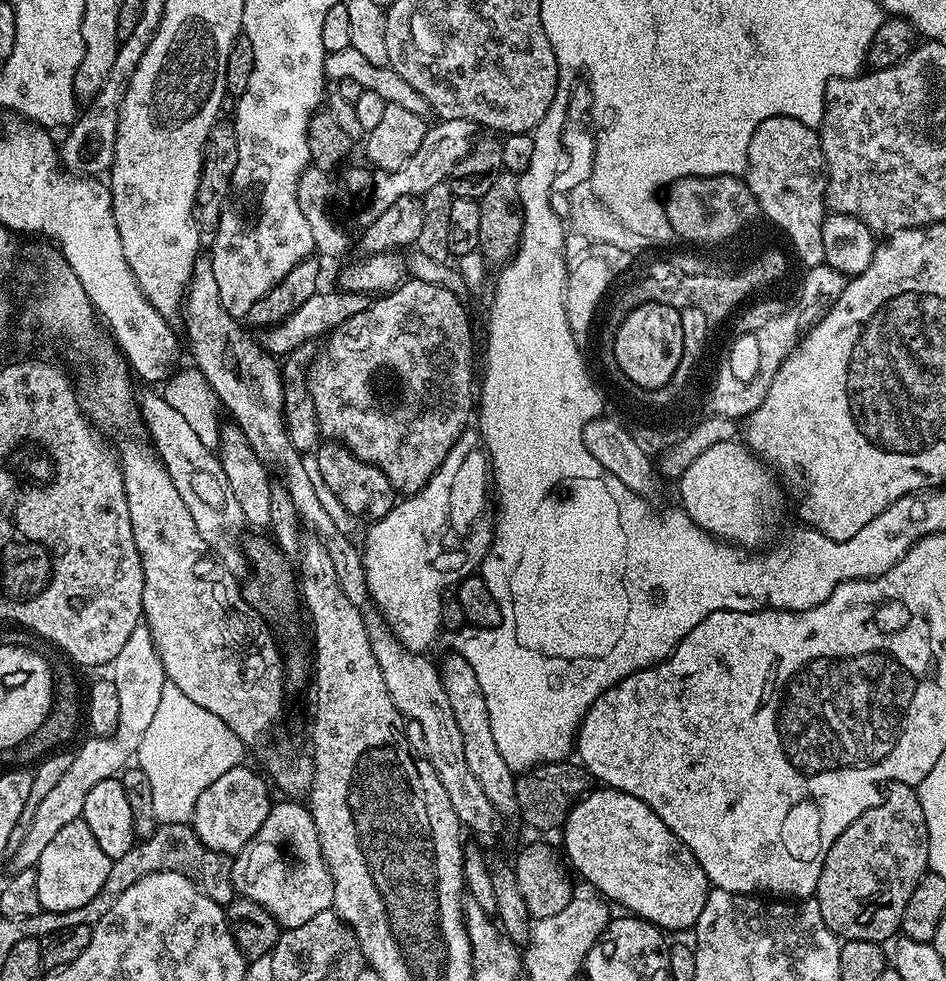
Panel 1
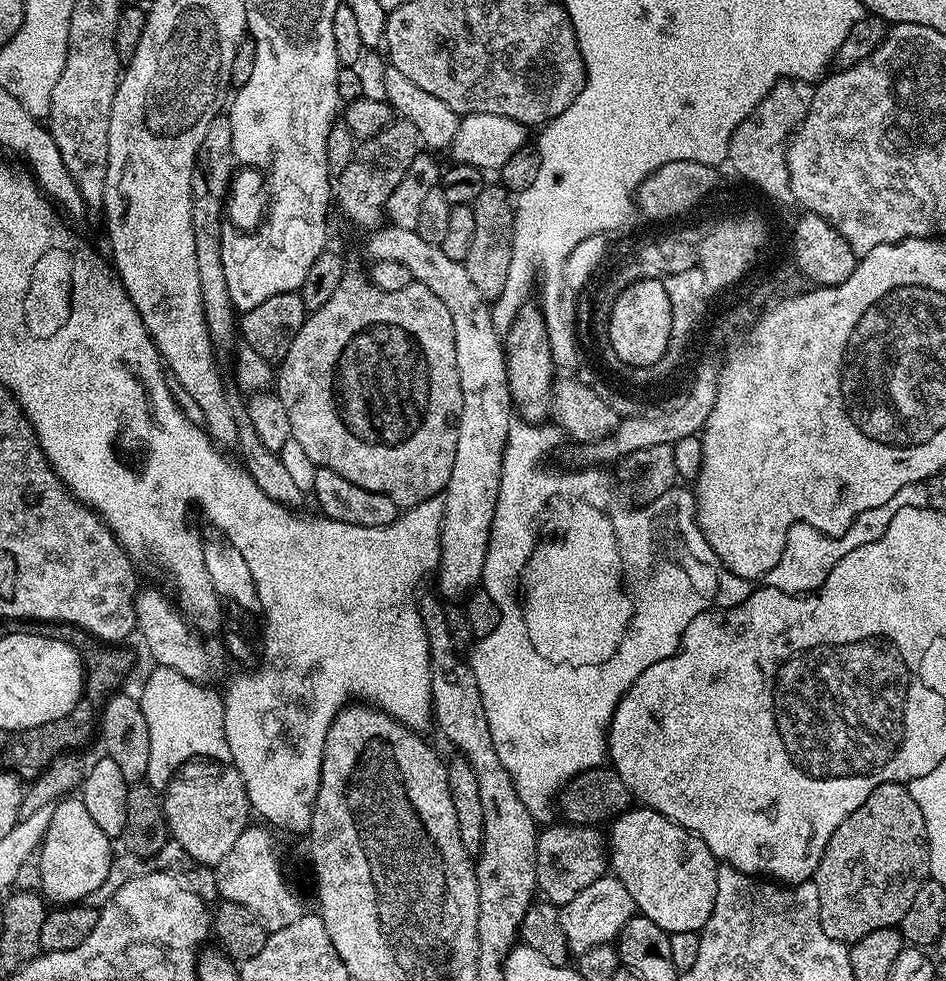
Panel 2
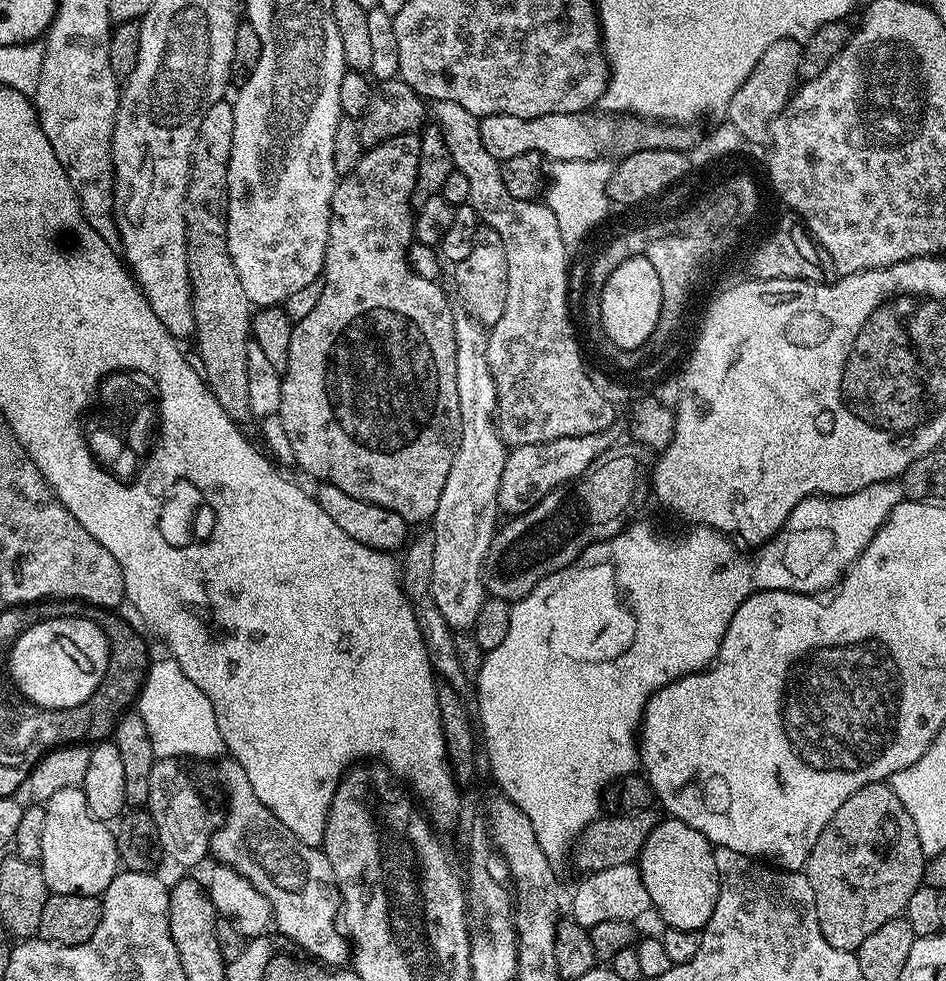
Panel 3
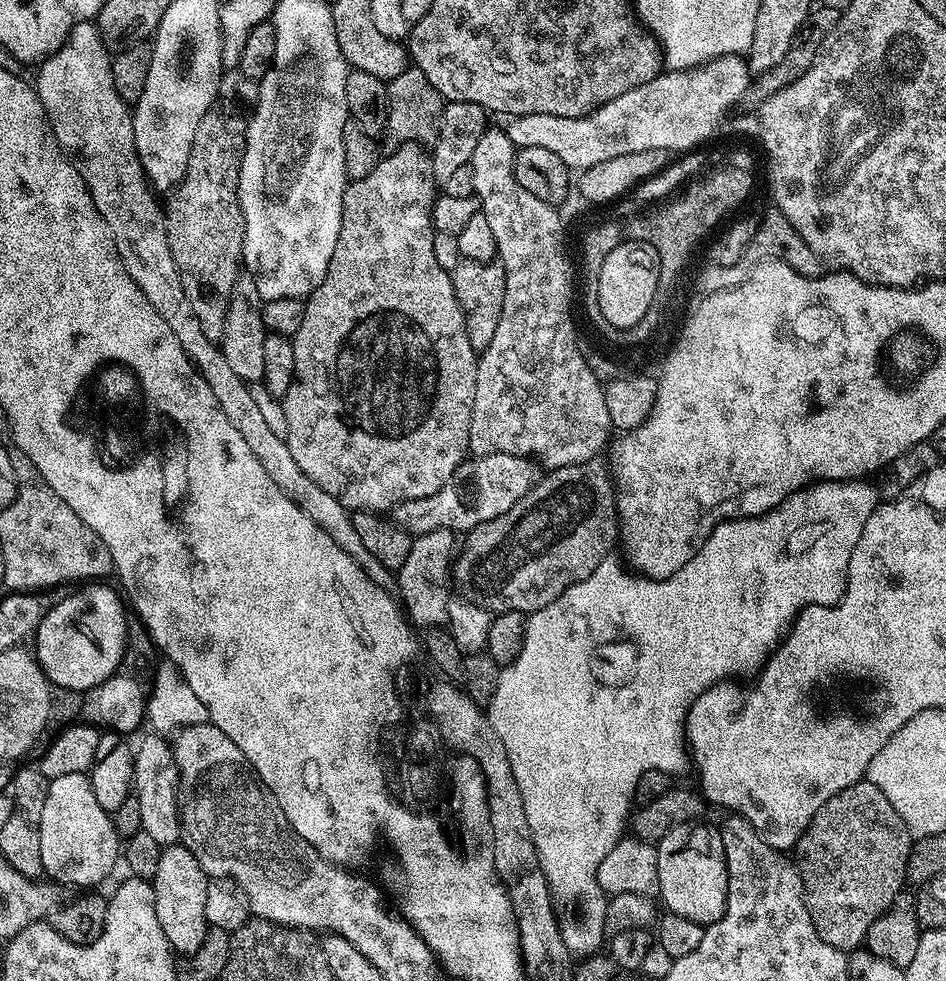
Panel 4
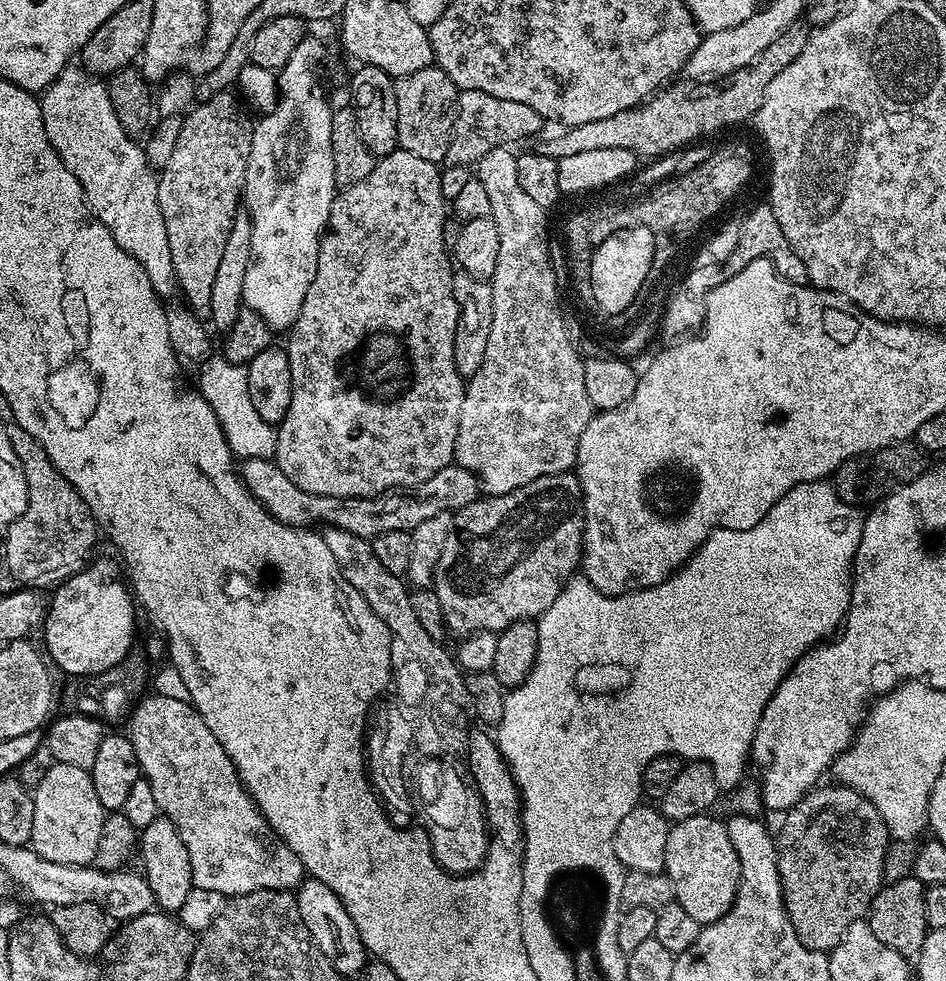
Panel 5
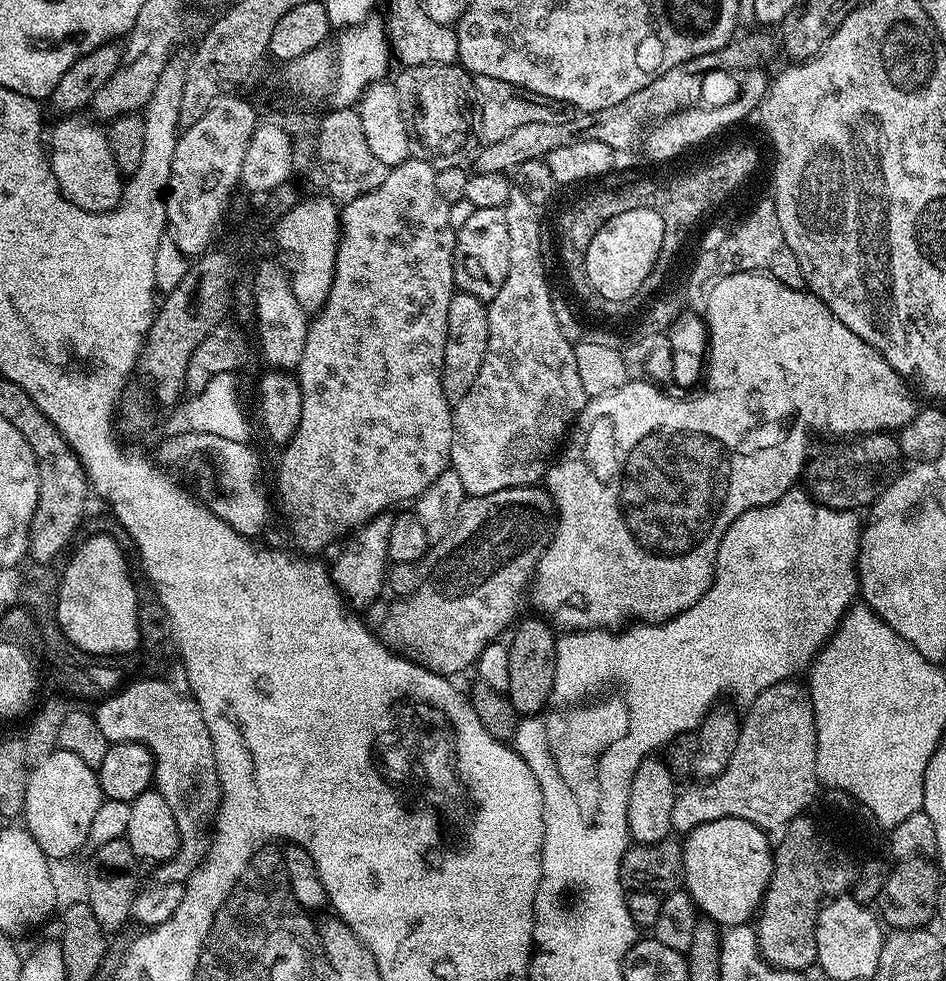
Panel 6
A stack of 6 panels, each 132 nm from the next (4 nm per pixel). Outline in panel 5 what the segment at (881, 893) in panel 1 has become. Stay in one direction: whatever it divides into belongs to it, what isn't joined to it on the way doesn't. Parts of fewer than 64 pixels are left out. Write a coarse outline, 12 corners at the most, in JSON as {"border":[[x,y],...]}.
{"border":[[853,788],[775,833],[800,941],[829,953],[880,893],[890,843]]}

